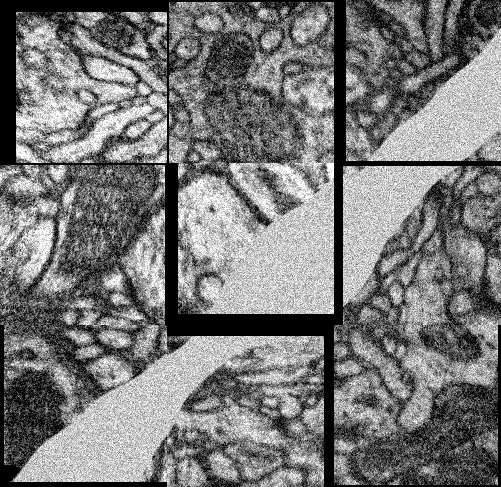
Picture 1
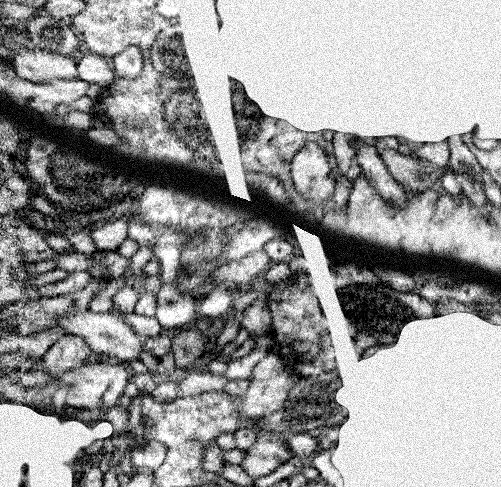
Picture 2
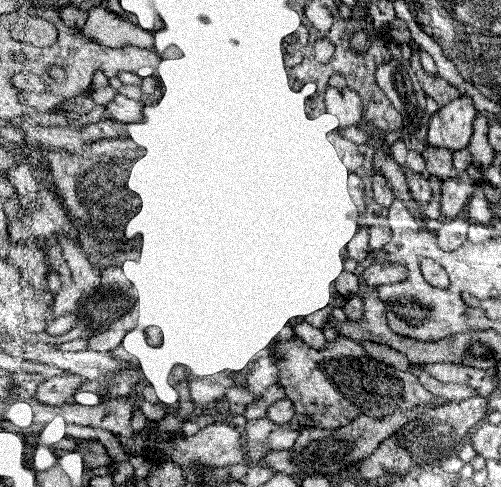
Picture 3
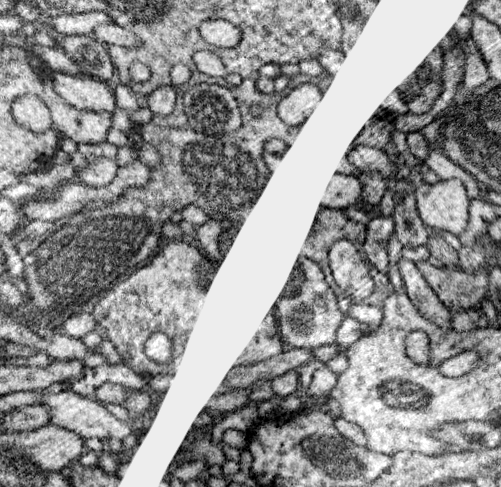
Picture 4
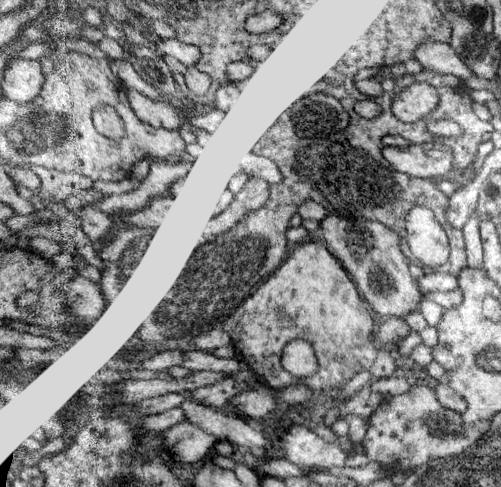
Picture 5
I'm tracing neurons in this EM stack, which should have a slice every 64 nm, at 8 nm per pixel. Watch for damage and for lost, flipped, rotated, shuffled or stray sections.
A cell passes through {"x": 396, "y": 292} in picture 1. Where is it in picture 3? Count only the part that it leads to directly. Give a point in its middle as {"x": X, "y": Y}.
{"x": 358, "y": 250}

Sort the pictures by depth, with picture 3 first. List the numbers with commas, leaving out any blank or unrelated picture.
3, 2, 4, 5, 1

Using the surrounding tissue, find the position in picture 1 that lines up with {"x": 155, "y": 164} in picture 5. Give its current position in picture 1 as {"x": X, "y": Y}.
{"x": 109, "y": 110}

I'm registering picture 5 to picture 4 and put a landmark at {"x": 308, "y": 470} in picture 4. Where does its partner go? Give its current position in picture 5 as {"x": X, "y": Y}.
{"x": 421, "y": 443}

